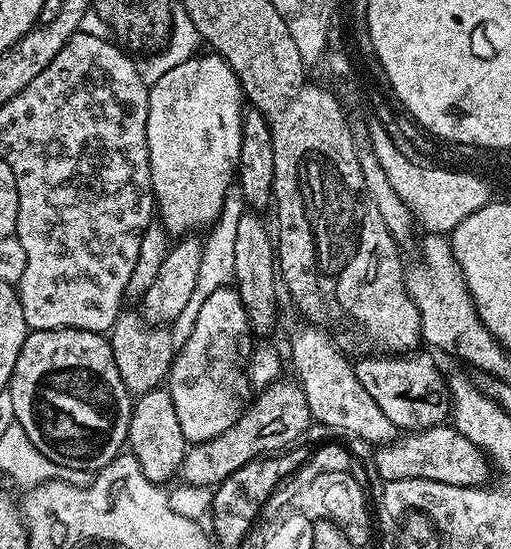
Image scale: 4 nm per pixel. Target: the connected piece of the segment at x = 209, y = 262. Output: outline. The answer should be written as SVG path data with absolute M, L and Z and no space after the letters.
M234 184L224 196L223 210L220 211L217 219L215 219L210 227L207 234L209 236L207 238L204 237L202 241L202 258L201 264L199 264L199 273L197 273L195 287L185 307L183 307L181 313L179 313L179 316L177 316L169 326L169 331L172 336L172 346L175 350L185 346L189 338L191 325L197 321L199 311L201 307L203 307L207 297L216 290L224 288L234 281L236 233L239 227L239 221L245 211L247 211L245 195L240 185Z

